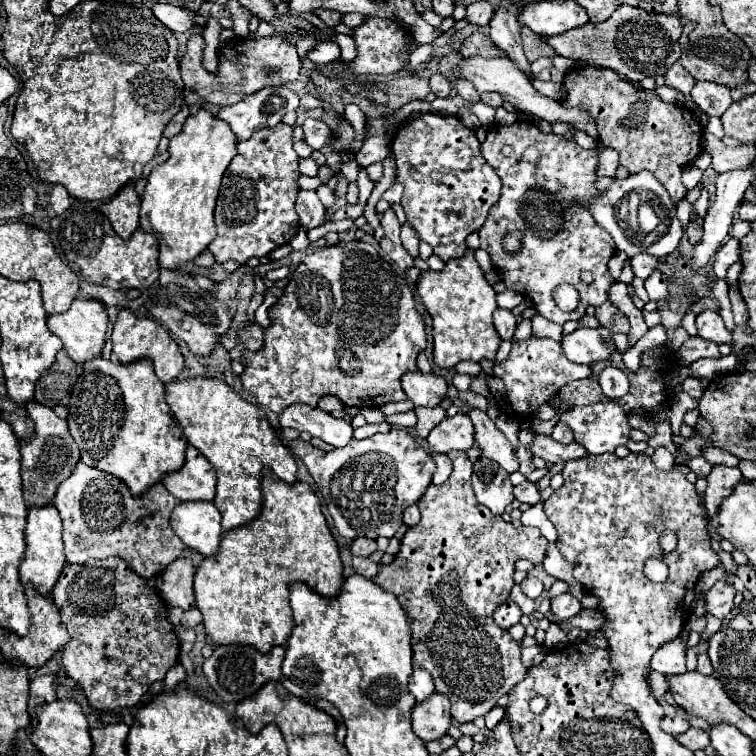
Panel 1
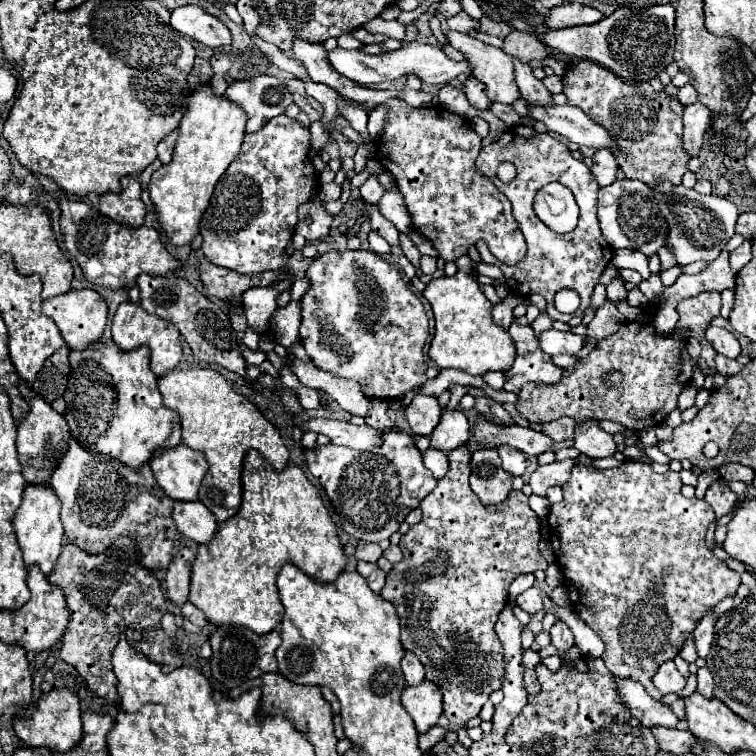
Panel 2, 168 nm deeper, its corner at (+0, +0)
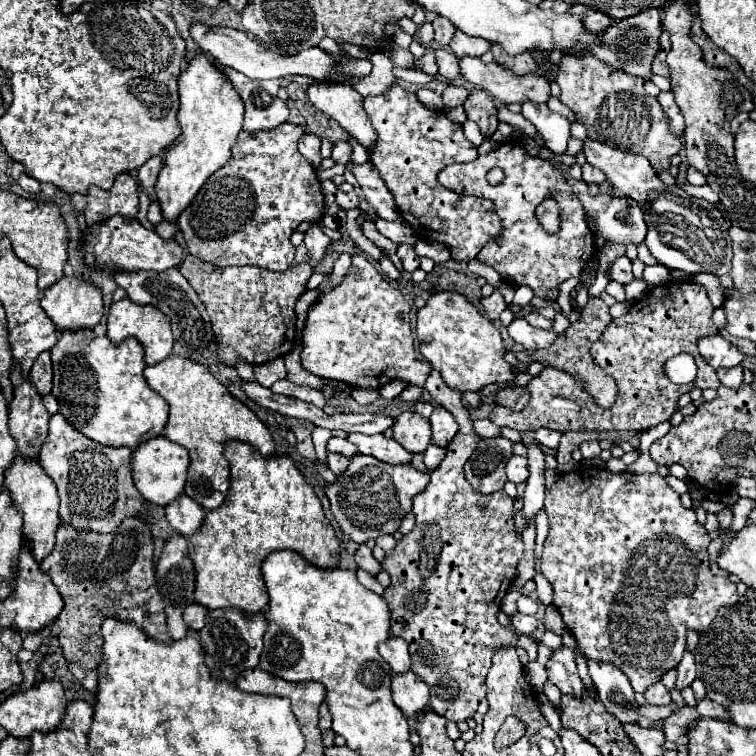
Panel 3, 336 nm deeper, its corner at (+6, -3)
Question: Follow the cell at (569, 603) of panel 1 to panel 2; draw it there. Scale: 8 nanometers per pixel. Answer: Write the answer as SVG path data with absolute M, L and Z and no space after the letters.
M560 620L552 626L550 636L552 636L552 644L558 648L560 656L574 644L574 636L572 636L570 628L568 628L564 622L560 622Z

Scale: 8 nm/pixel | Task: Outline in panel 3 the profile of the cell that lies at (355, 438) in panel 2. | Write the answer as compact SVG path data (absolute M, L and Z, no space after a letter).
M350 433L350 443L354 443L360 453L372 455L378 461L390 463L390 465L404 465L412 461L412 453L406 451L400 443L394 439L386 439L384 435L362 435L362 433Z

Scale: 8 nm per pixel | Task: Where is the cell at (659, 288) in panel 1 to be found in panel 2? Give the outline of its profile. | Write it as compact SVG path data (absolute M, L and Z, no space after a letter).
M616 250L612 264L616 268L632 268L636 272L640 272L640 276L644 280L648 280L652 276L650 268L648 268L648 258L642 252L634 252L634 250Z

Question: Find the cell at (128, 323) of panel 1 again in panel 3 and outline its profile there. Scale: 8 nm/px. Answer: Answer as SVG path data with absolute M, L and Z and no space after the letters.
M124 297L124 299L110 305L108 333L106 335L112 343L120 343L126 337L136 337L142 343L144 351L146 351L146 357L144 357L146 365L156 365L158 361L164 361L166 357L170 357L172 345L174 345L170 319L162 311L158 311L158 307L154 307L154 305L136 305L128 297Z

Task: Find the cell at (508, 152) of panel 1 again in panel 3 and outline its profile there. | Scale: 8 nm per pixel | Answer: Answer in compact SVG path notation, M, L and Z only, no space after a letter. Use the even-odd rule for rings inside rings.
M500 143L494 151L478 157L476 161L466 165L448 165L438 173L438 181L442 187L454 193L482 197L494 203L494 211L500 217L502 229L494 243L488 243L480 249L476 259L492 265L500 273L502 281L512 287L526 285L534 291L534 295L546 297L548 289L558 287L570 277L578 277L586 261L596 253L594 235L586 225L582 203L574 195L572 187L548 161L526 155L526 149L520 143ZM492 167L500 167L506 175L496 187L486 181L486 173ZM548 197L558 203L560 213L560 231L554 235L542 231L542 225L536 219L536 207Z

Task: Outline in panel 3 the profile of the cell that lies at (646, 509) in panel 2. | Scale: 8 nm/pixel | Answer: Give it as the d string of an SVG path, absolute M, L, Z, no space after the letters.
M578 469L572 473L564 473L556 479L556 483L546 489L546 501L544 501L544 511L550 519L550 533L544 541L544 553L540 559L540 571L542 575L552 583L554 587L554 607L560 611L568 631L576 637L578 647L584 651L584 655L588 659L594 661L608 661L614 663L616 667L620 667L626 677L632 683L632 689L636 693L644 693L652 683L660 681L662 675L670 669L674 669L684 651L686 651L686 633L688 631L706 631L706 627L710 627L710 621L714 619L716 611L724 605L736 605L738 603L738 593L736 593L736 585L732 581L728 581L728 577L718 577L712 575L710 565L708 565L708 543L710 537L704 529L704 525L698 523L694 509L686 509L680 503L680 495L666 483L666 479L662 479L656 473L620 473L614 475L606 469Z

